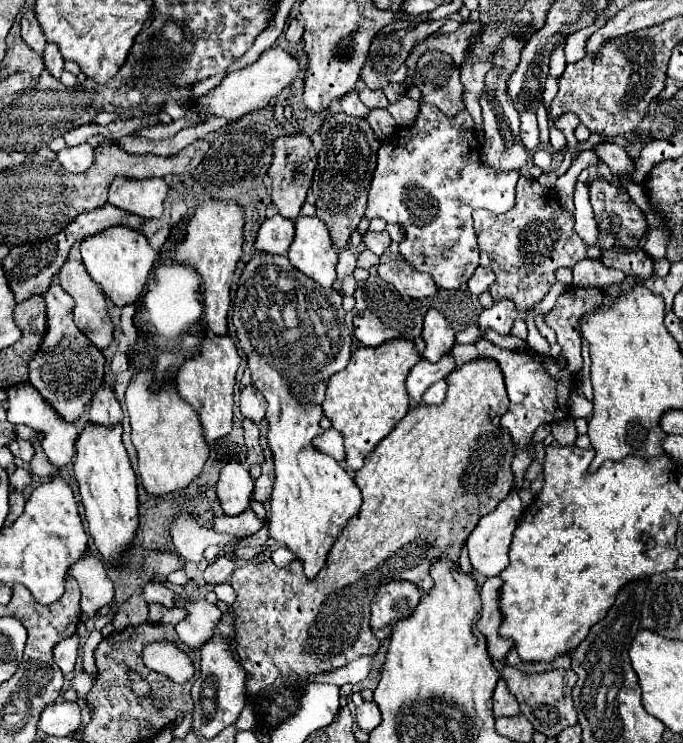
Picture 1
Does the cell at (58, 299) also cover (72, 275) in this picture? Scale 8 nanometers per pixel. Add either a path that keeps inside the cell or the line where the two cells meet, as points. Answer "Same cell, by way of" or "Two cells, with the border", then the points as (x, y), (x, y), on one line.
Two cells, with the border (56, 279), (62, 286), (62, 289), (74, 300), (74, 323), (92, 343), (96, 344), (96, 347), (102, 349)

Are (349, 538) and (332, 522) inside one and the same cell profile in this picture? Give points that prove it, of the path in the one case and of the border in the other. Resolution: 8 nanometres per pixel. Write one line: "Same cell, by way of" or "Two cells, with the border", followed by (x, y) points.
Two cells, with the border (328, 556), (341, 530), (360, 510)

